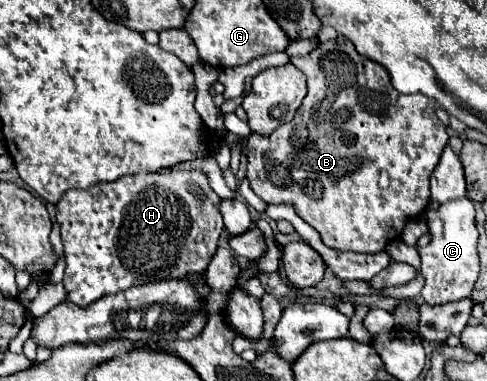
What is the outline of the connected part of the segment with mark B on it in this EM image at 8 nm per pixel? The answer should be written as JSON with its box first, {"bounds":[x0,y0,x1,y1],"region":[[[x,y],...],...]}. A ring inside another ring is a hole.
{"bounds":[246,36,448,254],"region":[[[344,36],[320,42],[308,56],[296,56],[292,64],[306,74],[308,94],[296,116],[276,128],[276,132],[266,138],[260,134],[248,136],[246,176],[250,186],[266,204],[294,206],[298,216],[320,232],[326,246],[376,254],[388,242],[400,238],[410,220],[418,220],[426,212],[430,204],[430,174],[448,144],[446,126],[434,114],[432,98],[398,94],[390,84],[388,72],[360,56]]]}

